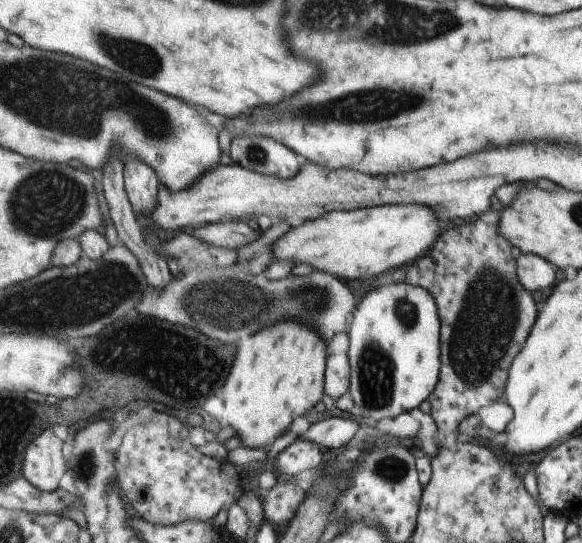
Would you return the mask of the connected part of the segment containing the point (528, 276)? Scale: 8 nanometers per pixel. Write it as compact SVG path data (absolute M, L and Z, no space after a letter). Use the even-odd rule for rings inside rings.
M519 254L515 260L515 272L517 282L527 290L527 292L543 292L551 288L555 278L556 267L552 266L535 254Z

